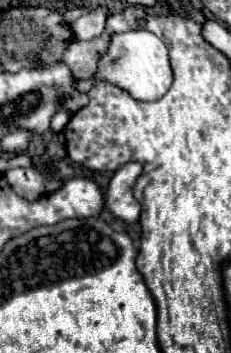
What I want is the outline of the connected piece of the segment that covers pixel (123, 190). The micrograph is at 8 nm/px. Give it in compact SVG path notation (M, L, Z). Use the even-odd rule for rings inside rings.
M129 162L115 172L107 188L107 208L125 222L137 222L141 214L141 204L133 196L133 184L139 174L143 174L143 166Z

